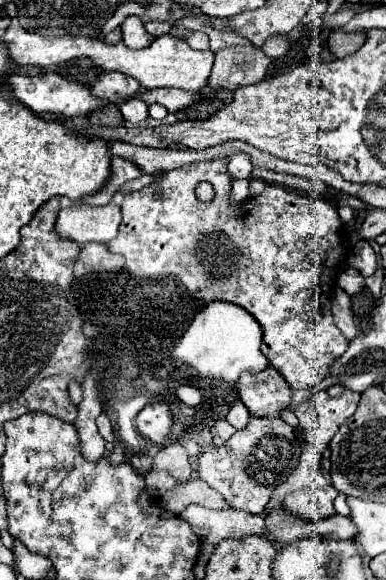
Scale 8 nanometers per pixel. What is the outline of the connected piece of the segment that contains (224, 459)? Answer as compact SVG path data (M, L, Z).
M251 417L247 427L235 431L221 447L215 447L199 457L199 479L217 489L233 509L243 509L253 515L263 513L271 499L271 489L287 481L297 467L301 445L295 439L293 429L279 417Z

